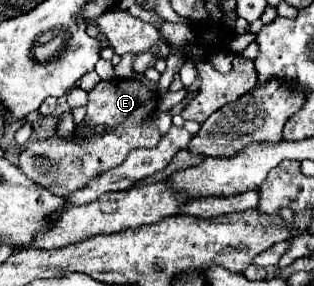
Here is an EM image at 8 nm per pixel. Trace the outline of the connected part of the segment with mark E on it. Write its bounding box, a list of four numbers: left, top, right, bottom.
[19,80,159,196]

